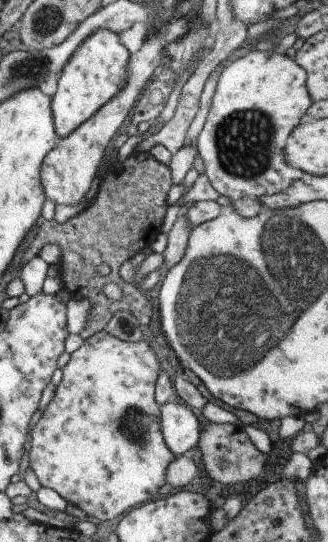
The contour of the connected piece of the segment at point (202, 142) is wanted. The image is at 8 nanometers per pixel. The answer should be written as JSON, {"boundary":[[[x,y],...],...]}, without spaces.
{"boundary":[[[250,50],[248,54],[230,62],[216,78],[216,88],[212,94],[210,108],[206,112],[204,126],[198,134],[198,156],[204,164],[204,174],[208,176],[212,188],[220,194],[222,202],[234,202],[242,198],[264,198],[286,192],[304,172],[292,168],[284,160],[284,146],[290,132],[304,122],[306,110],[312,100],[306,92],[306,72],[294,64],[286,54]]]}

